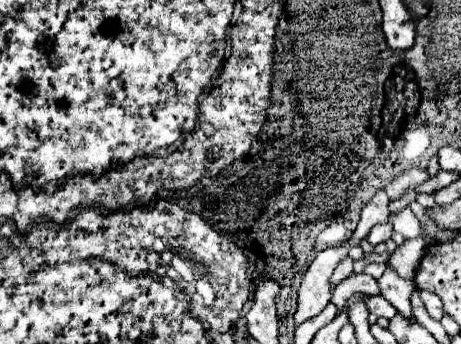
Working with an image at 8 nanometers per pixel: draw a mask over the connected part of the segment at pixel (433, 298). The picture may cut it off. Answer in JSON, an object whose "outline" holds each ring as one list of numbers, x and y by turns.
{"outline":[[419,289,417,291,419,293,419,297,421,297,421,301,423,301,423,305,425,305,425,309,427,309,427,313,435,319,435,321,439,321,445,313,443,313,443,305,441,305,441,299,437,297,437,295,433,295,433,293,425,290]]}

